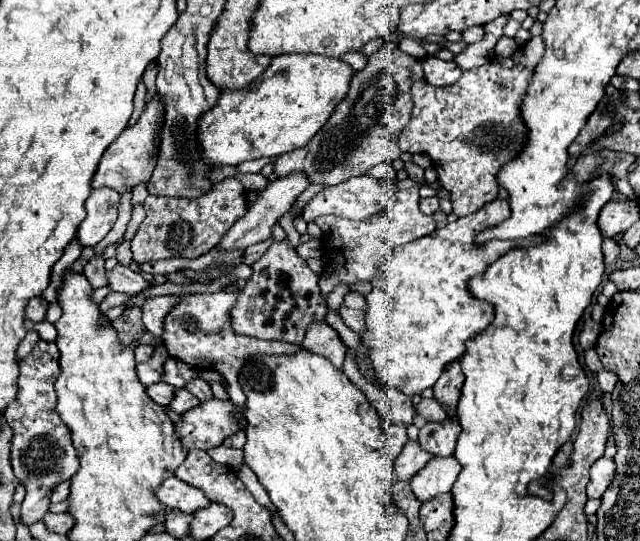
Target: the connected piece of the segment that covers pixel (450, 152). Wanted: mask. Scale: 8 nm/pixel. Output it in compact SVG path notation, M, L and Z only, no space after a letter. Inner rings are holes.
M533 36L525 46L515 50L511 56L507 58L493 56L483 66L463 72L461 78L449 86L435 88L431 84L413 80L411 84L413 112L409 124L399 134L399 148L401 152L409 154L421 152L431 158L433 168L439 174L439 182L451 194L453 212L457 216L467 216L497 198L495 174L499 172L499 166L503 166L503 162L509 162L515 154L519 154L523 146L523 136L527 130L523 128L523 120L519 120L519 102L523 100L527 82L531 80L533 68L537 66L541 56L543 56L543 40L541 36Z

